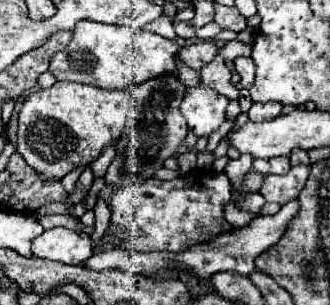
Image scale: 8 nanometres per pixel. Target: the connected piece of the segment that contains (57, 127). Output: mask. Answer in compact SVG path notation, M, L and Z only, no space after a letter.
M55 82L51 88L31 94L19 112L19 130L17 130L17 152L23 160L39 172L41 180L63 180L69 172L79 166L87 168L103 148L111 146L125 128L125 120L129 110L133 108L133 96L127 90L103 90L87 84L75 82Z

